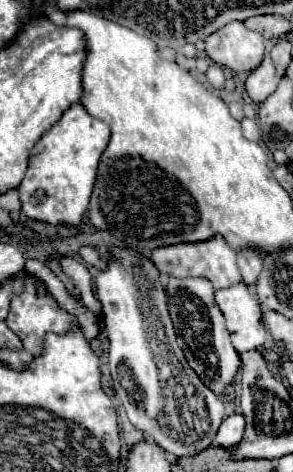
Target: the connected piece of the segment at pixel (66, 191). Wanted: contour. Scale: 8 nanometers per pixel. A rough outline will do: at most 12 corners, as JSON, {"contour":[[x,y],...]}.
{"contour":[[73,104],[31,150],[25,216],[77,226],[109,126]]}

